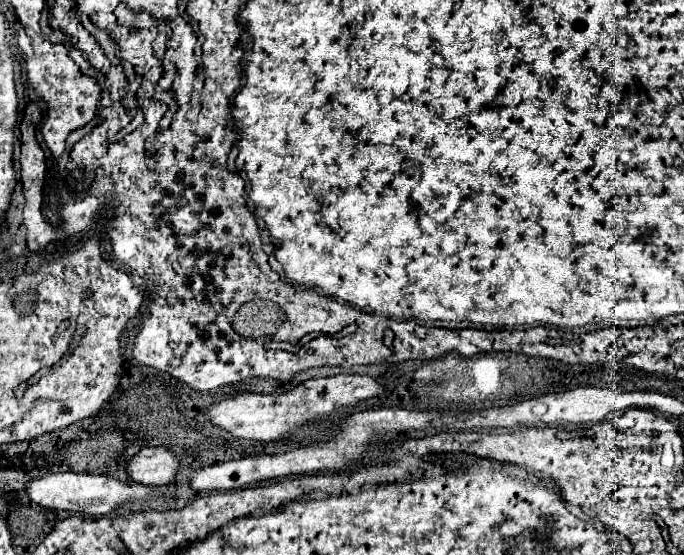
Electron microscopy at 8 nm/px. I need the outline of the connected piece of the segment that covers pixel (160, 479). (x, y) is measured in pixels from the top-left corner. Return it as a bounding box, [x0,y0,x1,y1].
[127,447,181,485]

